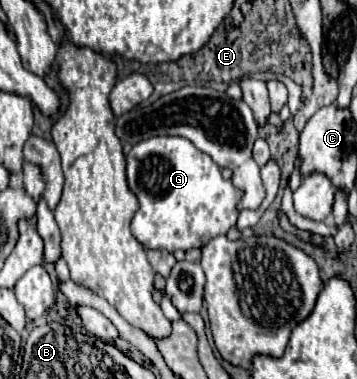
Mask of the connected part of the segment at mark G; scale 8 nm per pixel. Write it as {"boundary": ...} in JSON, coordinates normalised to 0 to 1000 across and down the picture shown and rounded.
{"boundary":[[[431,359],[370,385],[353,412],[353,464],[364,501],[387,517],[392,549],[370,586],[370,617],[403,654],[454,654],[471,665],[566,654],[583,633],[611,617],[633,617],[667,575],[661,533],[672,528],[672,501],[627,475],[611,433],[571,401],[560,401],[532,369],[504,359]]]}

